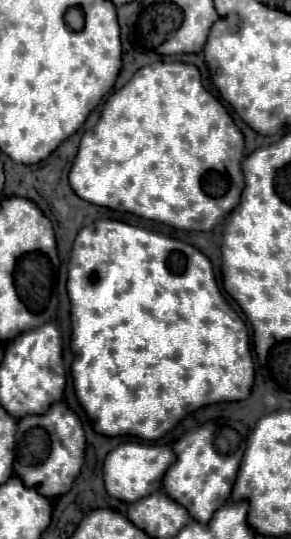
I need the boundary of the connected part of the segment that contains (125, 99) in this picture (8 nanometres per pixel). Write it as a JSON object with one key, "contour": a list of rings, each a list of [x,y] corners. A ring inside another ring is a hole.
{"contour":[[[158,61],[138,69],[122,89],[108,97],[98,125],[82,135],[68,179],[72,189],[94,205],[128,211],[184,231],[210,231],[238,205],[244,189],[242,157],[244,135],[222,101],[204,87],[200,69],[182,61]]]}

